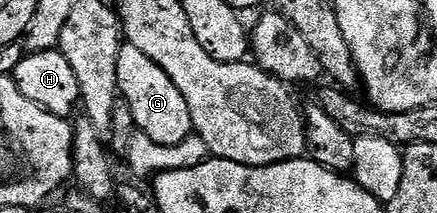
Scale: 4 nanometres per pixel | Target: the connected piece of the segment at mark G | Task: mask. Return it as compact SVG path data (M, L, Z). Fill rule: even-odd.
M129 44L123 45L119 52L119 63L116 64L118 73L118 88L121 97L130 105L130 114L139 131L156 140L156 144L175 146L184 139L191 137L194 125L188 104L168 76L168 72L140 52L140 48Z

